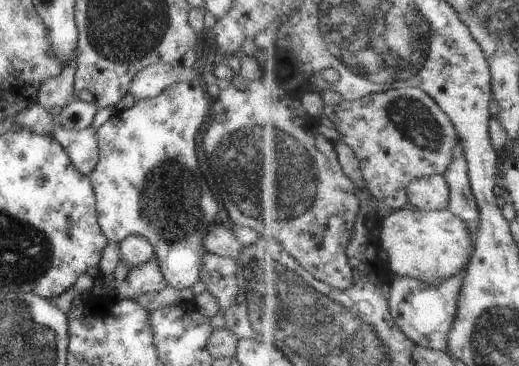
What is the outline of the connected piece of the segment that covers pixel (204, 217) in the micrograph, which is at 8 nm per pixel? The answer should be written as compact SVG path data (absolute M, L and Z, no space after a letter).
M180 81L169 84L159 94L153 96L153 98L139 100L139 102L134 103L133 106L126 110L114 112L111 118L105 120L97 128L97 132L95 132L98 160L95 166L91 168L88 178L93 188L96 222L99 224L99 228L101 228L101 233L108 242L114 243L119 243L127 236L141 236L141 238L145 238L153 248L153 259L159 264L159 270L161 270L165 282L169 284L170 288L176 288L180 291L182 289L188 291L198 280L199 272L201 272L201 262L203 262L203 254L206 253L205 246L203 246L203 236L207 234L207 230L211 228L211 225L216 222L217 214L219 213L217 202L215 202L206 184L205 177L201 174L199 166L197 166L197 156L195 156L195 140L197 140L198 130L201 128L203 121L209 116L209 106L211 106L211 103L211 98L207 92L203 92L203 88L201 88L198 81Z

